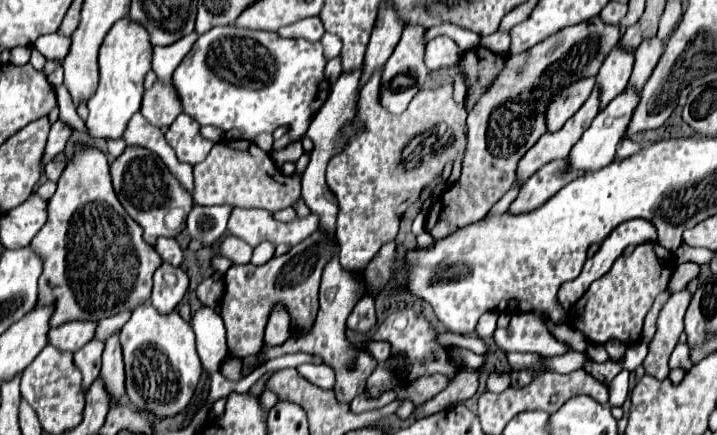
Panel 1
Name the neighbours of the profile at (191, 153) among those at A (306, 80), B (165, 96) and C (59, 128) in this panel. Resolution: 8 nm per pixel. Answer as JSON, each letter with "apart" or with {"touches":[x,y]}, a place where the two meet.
{"A":{"touches":[192,118]},"B":{"touches":[175,119]},"C":"apart"}

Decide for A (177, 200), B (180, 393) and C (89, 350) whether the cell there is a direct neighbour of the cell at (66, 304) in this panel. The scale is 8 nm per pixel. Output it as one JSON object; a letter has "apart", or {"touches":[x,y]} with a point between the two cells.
{"A":{"touches":[126,210]},"B":{"touches":[140,305]},"C":"apart"}

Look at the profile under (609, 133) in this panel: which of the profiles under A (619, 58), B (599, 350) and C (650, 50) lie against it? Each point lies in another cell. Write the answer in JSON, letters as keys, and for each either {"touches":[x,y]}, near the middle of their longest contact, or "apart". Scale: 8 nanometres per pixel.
{"A":{"touches":[614,98]},"B":"apart","C":{"touches":[634,88]}}

